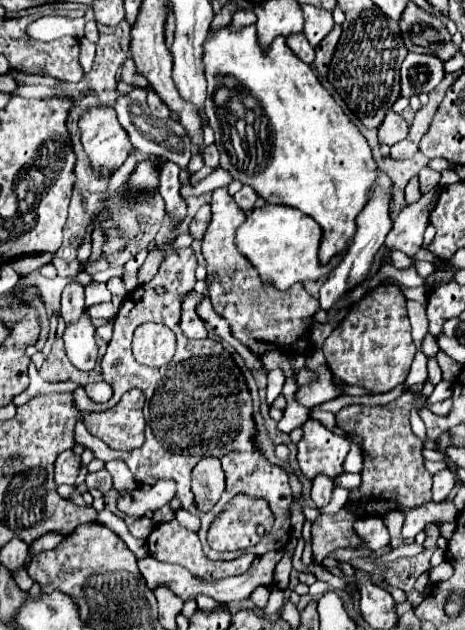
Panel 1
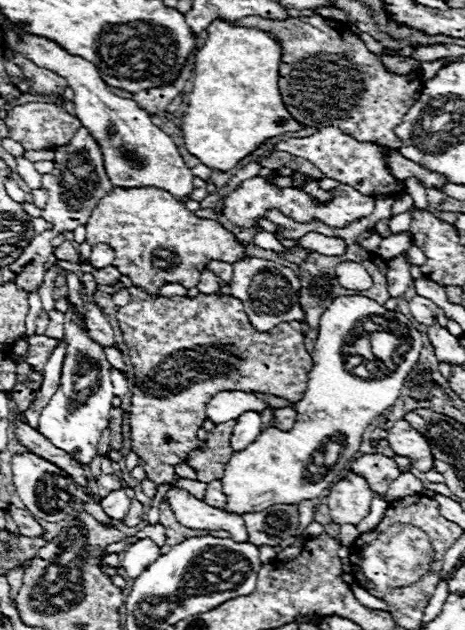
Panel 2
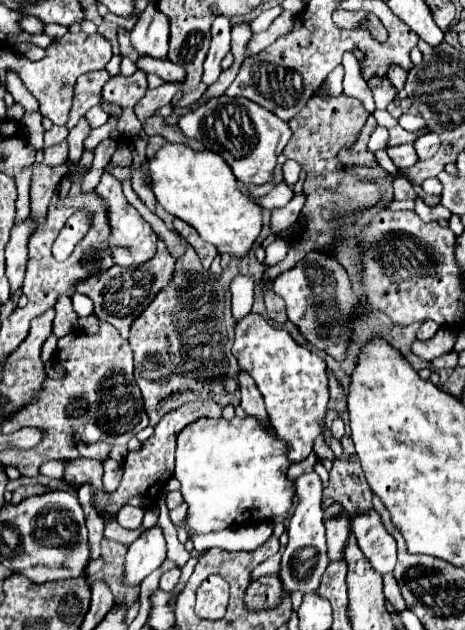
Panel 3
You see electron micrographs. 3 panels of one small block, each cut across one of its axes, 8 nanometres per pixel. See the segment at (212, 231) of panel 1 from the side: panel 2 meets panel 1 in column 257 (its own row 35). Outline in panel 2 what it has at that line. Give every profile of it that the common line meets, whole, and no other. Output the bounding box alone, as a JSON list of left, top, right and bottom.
[234,16,422,150]

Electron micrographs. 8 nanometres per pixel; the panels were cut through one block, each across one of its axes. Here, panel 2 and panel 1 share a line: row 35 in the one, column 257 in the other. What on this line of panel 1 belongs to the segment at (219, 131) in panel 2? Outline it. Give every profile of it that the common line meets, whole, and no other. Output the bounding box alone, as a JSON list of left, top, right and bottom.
[236,204,342,288]

